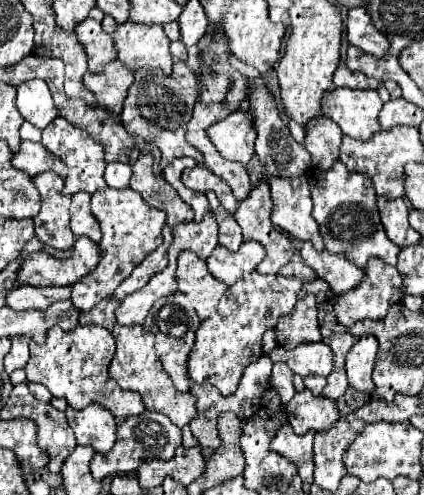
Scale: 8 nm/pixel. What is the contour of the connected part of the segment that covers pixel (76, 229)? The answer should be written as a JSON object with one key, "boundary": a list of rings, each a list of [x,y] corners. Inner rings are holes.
{"boundary":[[[77,192],[73,196],[73,202],[71,202],[71,230],[73,230],[75,236],[89,236],[91,240],[99,242],[101,240],[101,230],[99,230],[99,222],[91,214],[89,202],[91,202],[91,194]]]}

